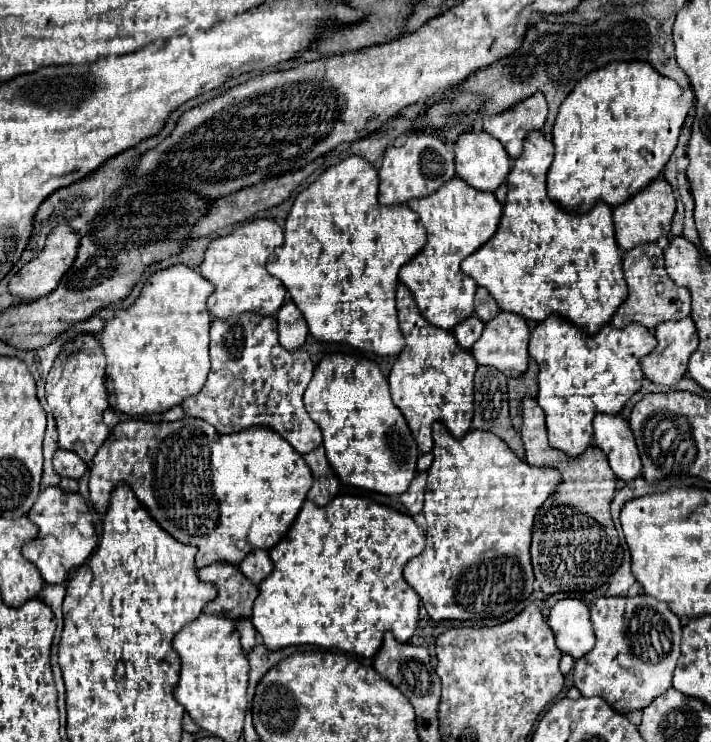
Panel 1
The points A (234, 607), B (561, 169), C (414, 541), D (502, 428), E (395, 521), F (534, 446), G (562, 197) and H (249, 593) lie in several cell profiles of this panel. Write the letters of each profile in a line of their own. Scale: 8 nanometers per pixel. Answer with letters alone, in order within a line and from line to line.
A H
B G
C E
D
F

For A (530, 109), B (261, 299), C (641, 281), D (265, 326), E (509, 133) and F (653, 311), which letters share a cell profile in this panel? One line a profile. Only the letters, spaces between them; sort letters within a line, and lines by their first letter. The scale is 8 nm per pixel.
A E
B
C F
D

